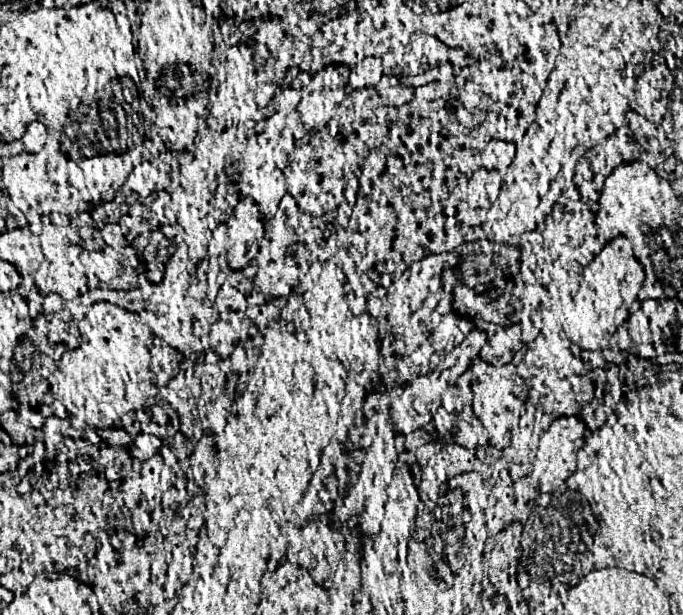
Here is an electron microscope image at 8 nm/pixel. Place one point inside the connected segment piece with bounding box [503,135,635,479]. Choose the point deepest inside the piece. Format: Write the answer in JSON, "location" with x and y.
{"location":[554,376]}

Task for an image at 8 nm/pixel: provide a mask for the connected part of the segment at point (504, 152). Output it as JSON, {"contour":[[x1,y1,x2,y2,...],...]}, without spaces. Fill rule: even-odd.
{"contour":[[493,139,493,141,487,141,481,149,481,167,487,171,497,171,499,175,503,175,507,171,507,167,511,165,513,157,515,157,513,143]]}

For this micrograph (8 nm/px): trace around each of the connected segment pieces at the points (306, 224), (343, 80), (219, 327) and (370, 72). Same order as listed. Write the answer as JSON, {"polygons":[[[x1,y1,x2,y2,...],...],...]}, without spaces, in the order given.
{"polygons":[[[285,193,279,201,277,211,271,215,269,223,265,225,265,237,257,255,259,271,257,271,257,285,259,291,265,297,289,297,291,289,299,283,301,269,309,271,309,267,317,261,319,257,319,245,323,247,323,223,315,217,309,217,301,213,295,207,295,201,289,193]],[[325,65,323,69,319,69,317,73,311,75,309,85,301,89,301,101,297,105,299,117,309,129,317,129,319,125,325,125,333,117,335,107,347,95,347,77,349,77,347,65]],[[231,309,219,313,217,319,211,323,209,343,219,357,229,357,233,353,239,341,239,327,241,327,241,317]],[[367,57,363,61,359,61,357,65,351,67,351,77,349,77,349,85,353,89,357,87,373,87,381,81,383,71,381,71,381,61,375,57]]]}

